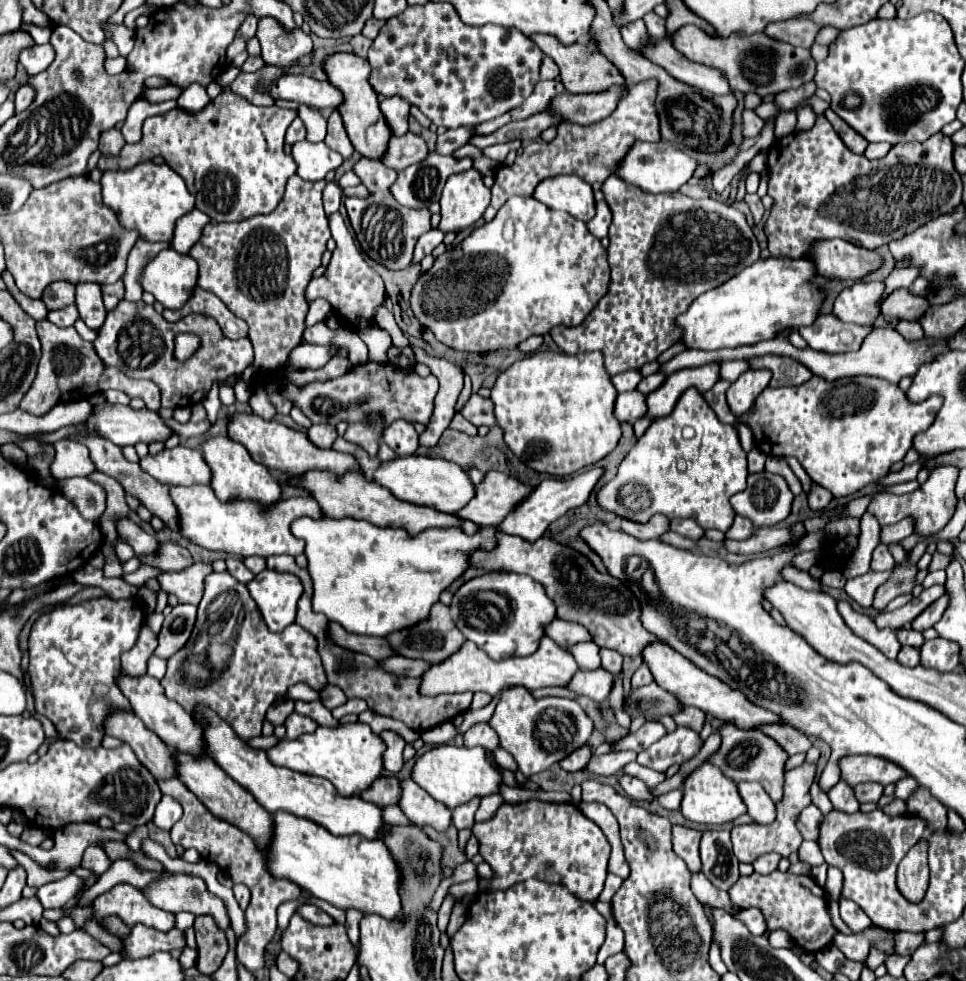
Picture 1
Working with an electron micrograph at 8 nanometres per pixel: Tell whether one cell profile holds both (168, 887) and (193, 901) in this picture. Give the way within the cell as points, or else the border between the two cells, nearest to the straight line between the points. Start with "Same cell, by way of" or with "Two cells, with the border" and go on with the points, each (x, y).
Same cell, by way of (176, 901)

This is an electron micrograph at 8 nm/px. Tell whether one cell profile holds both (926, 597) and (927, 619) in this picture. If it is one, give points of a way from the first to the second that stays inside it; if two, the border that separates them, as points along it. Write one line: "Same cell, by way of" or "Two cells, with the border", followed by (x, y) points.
Two cells, with the border (911, 624), (915, 621), (915, 618), (919, 617), (919, 614), (922, 614), (933, 602), (936, 602), (946, 593)

